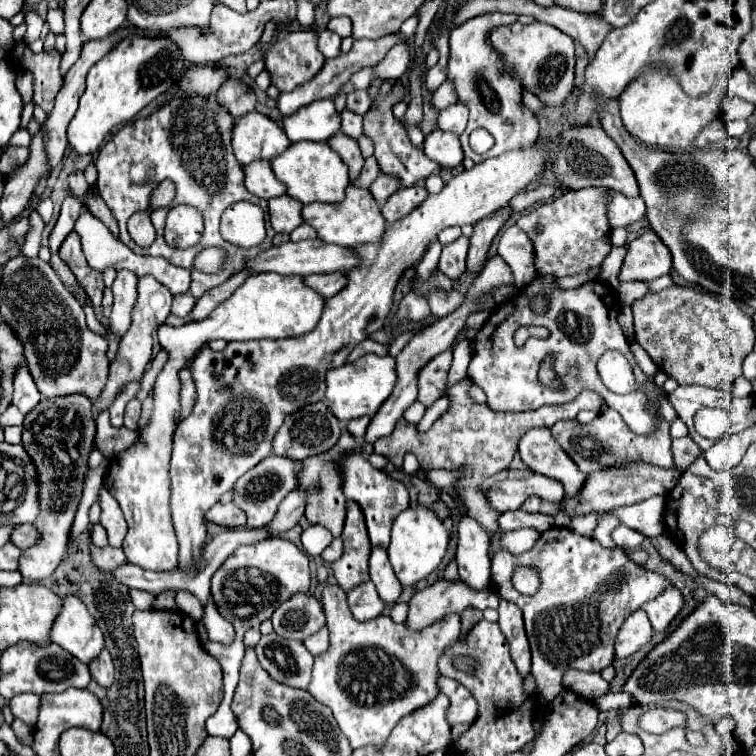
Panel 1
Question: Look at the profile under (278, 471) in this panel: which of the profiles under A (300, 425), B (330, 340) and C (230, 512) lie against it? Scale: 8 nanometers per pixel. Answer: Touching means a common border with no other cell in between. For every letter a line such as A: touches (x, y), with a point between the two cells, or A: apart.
A: touches (286, 457)
B: touches (250, 470)
C: touches (242, 511)

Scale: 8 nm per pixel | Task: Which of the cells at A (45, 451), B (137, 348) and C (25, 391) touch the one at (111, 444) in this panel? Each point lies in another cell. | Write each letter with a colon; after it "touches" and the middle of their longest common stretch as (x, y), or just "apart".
A: touches (94, 432)
B: touches (100, 413)
C: apart

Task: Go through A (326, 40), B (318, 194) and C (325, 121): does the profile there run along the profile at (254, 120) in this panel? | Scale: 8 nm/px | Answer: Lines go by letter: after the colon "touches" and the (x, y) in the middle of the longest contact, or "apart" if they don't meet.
A: apart
B: touches (280, 152)
C: touches (286, 134)

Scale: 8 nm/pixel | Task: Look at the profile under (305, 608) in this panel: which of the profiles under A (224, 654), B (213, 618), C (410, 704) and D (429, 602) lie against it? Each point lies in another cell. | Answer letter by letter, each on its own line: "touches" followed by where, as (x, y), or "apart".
A: touches (287, 599)
B: apart
C: touches (323, 612)
D: apart

